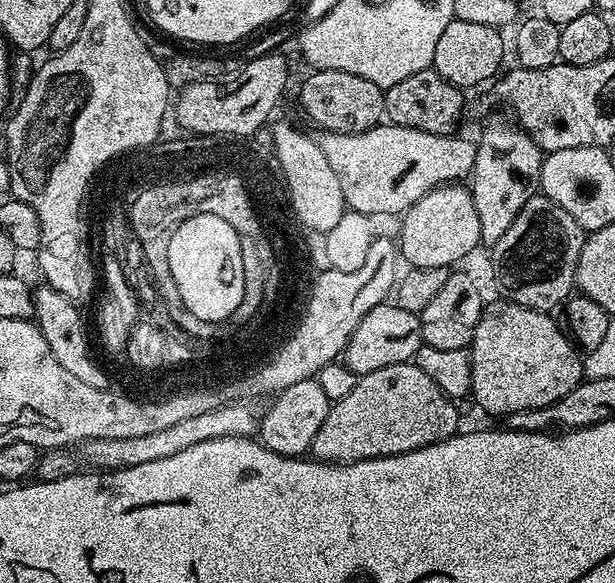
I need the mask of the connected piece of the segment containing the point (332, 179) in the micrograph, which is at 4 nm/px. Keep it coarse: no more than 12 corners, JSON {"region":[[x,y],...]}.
{"region":[[271,124],[291,213],[325,233],[346,210],[315,138]]}

